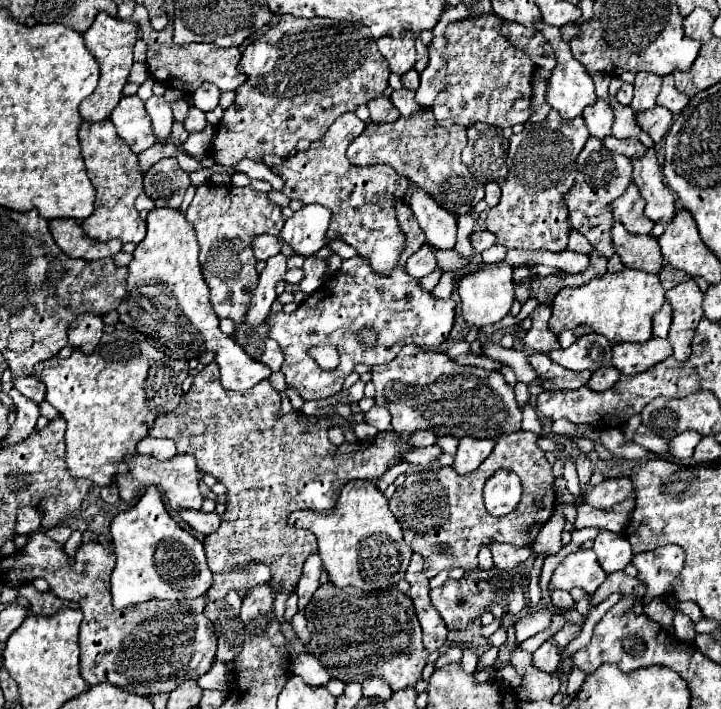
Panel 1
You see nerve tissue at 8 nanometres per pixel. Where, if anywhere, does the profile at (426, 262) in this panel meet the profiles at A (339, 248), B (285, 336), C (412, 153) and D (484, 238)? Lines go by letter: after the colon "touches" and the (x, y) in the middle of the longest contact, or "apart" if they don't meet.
A: apart
B: touches (408, 258)
C: apart
D: apart

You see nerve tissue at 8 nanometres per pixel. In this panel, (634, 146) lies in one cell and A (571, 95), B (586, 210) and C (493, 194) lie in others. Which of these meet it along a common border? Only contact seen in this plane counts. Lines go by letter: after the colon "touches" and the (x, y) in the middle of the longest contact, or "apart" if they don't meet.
A: apart
B: touches (613, 151)
C: apart

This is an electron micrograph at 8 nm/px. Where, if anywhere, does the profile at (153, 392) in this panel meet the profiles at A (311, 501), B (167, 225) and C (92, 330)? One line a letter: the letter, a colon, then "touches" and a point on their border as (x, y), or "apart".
A: touches (163, 413)
B: touches (139, 331)
C: touches (93, 349)

